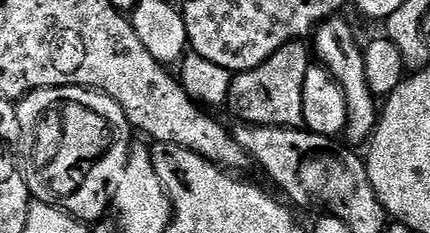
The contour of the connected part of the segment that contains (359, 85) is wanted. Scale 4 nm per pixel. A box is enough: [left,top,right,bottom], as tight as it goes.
[314,18,378,146]

